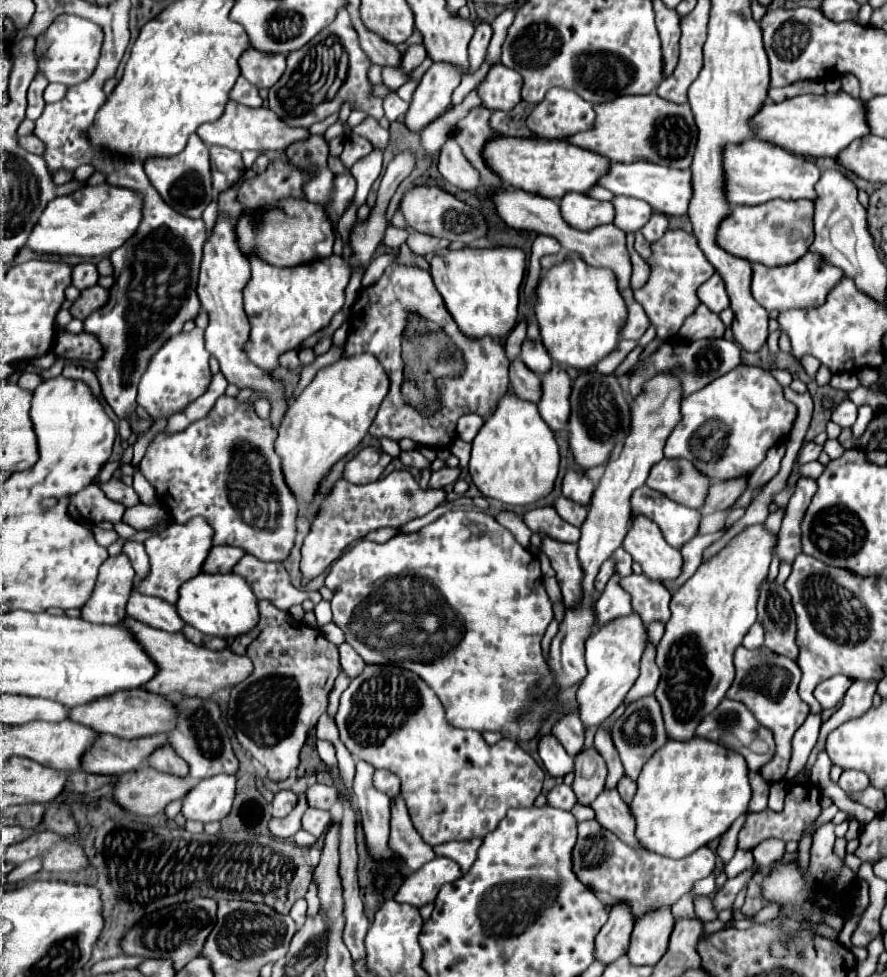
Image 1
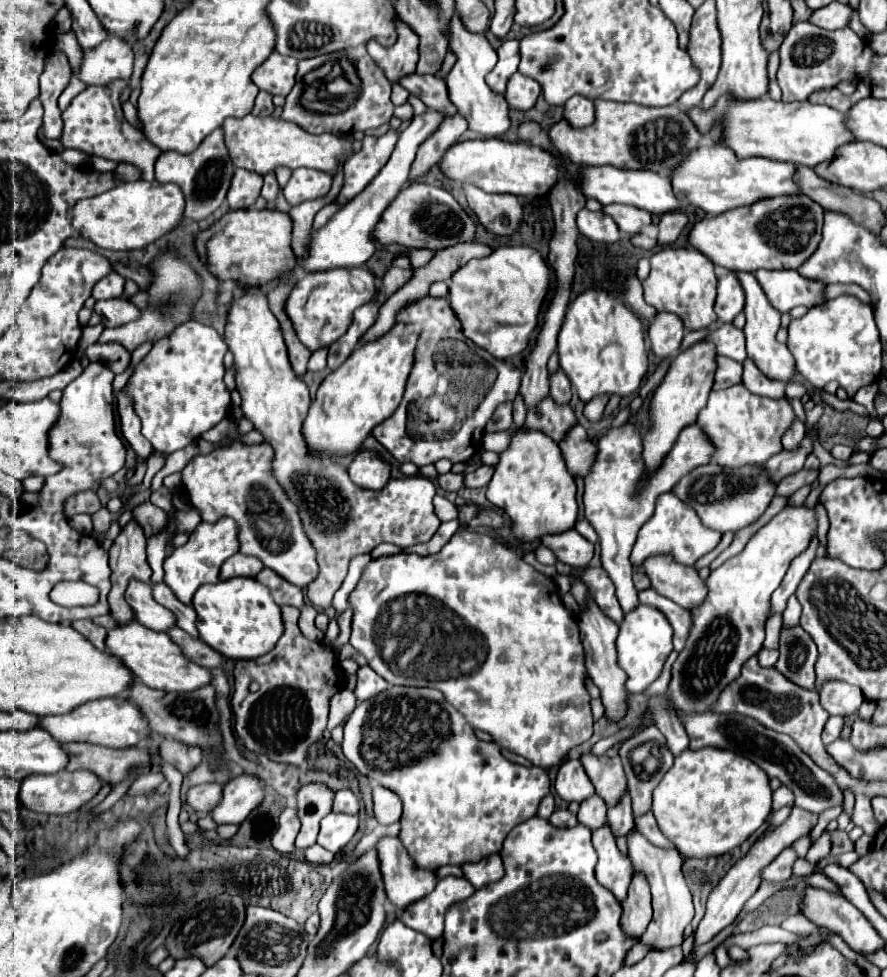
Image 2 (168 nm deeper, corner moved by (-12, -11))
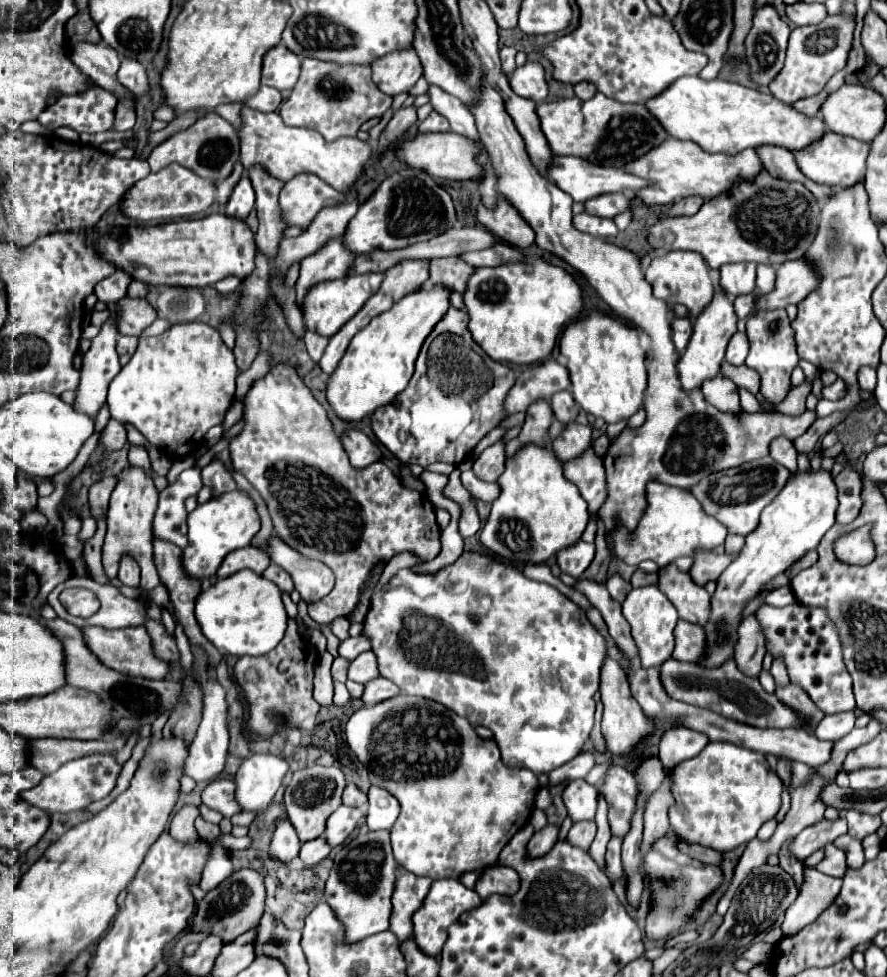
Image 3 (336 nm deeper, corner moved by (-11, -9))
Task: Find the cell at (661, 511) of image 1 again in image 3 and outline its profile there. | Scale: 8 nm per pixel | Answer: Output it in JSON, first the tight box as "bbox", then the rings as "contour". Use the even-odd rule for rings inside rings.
{"bbox":[613,482,725,566],"contour":[[[649,482],[647,502],[649,506],[635,532],[625,528],[617,528],[613,532],[615,554],[625,564],[637,566],[643,560],[653,560],[657,566],[667,566],[681,556],[693,556],[697,550],[713,550],[725,542],[725,526],[721,526],[713,516],[705,514],[689,490],[665,486],[661,482]]]}

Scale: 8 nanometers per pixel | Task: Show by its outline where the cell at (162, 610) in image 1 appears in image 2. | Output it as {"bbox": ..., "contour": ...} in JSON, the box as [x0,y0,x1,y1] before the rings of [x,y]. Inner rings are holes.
{"bbox":[124,580,176,632],"contour":[[[130,580],[124,598],[130,604],[130,608],[136,612],[136,620],[140,624],[144,624],[152,630],[158,630],[158,632],[166,632],[170,626],[176,624],[174,614],[152,598],[150,584],[146,584],[146,582]]]}

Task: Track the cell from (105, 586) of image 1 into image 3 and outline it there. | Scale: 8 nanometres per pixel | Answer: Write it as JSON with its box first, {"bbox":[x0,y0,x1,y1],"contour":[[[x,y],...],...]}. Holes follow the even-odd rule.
{"bbox":[103,468,160,591],"contour":[[[127,468],[119,474],[119,482],[111,494],[109,512],[107,512],[107,536],[103,544],[103,568],[107,576],[117,576],[119,562],[127,554],[141,566],[140,587],[150,591],[160,584],[160,578],[153,562],[153,514],[157,510],[157,490],[153,478],[147,476],[141,468]]]}

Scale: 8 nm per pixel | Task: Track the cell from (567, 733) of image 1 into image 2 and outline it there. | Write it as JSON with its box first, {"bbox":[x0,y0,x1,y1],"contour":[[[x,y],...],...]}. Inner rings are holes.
{"bbox":[582,754,628,808],"contour":[[[584,754],[582,766],[584,766],[590,782],[594,784],[596,794],[606,802],[608,808],[612,808],[614,804],[618,804],[618,800],[622,800],[622,796],[628,790],[628,784],[626,784],[626,776],[624,776],[620,758],[610,760],[606,756],[596,758],[592,754]]]}

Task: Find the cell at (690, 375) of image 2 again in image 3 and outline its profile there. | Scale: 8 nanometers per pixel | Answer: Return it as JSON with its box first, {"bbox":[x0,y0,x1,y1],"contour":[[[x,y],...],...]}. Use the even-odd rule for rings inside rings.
{"bbox":[677,286,737,392],"contour":[[[717,286],[713,302],[695,320],[695,324],[693,324],[693,336],[691,336],[685,352],[677,360],[677,374],[679,374],[681,390],[685,390],[685,392],[697,390],[697,388],[701,388],[701,384],[705,380],[715,378],[721,372],[721,362],[725,358],[727,342],[737,332],[735,324],[737,324],[737,316],[733,312],[733,300],[727,298],[727,294],[723,294],[721,288]]]}

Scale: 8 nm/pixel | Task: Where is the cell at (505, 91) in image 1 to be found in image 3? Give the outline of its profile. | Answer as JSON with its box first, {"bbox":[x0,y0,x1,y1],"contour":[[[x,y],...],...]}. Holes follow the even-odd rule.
{"bbox":[509,62,547,102],"contour":[[[529,62],[521,68],[517,68],[509,76],[509,84],[515,94],[529,98],[533,102],[543,102],[547,96],[547,82],[545,82],[545,70],[537,62]]]}

